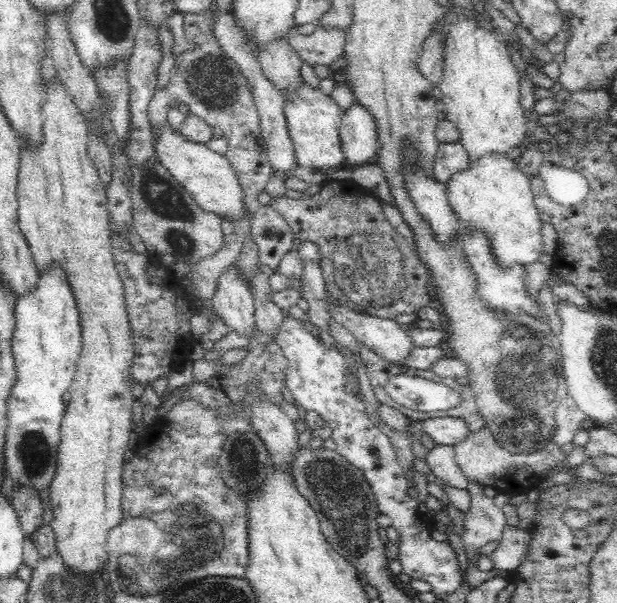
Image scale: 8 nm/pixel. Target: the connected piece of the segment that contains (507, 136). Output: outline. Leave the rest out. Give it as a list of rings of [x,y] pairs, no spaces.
[[[449,17],[447,31],[447,45],[444,45],[444,71],[440,88],[444,103],[444,113],[459,130],[459,143],[466,149],[468,165],[473,165],[480,157],[488,153],[498,153],[506,156],[510,149],[519,147],[528,135],[525,131],[526,119],[523,108],[519,104],[519,74],[512,65],[511,57],[505,45],[495,39],[493,33],[477,27],[473,19],[467,17]]]

